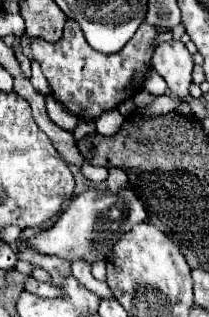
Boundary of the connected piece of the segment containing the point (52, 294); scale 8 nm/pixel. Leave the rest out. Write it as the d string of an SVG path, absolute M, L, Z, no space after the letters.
M30 278L30 280L34 284L32 284L32 288L26 288L26 290L30 290L32 294L36 294L40 298L56 298L60 294L58 286L54 286L54 284L44 284L44 282L38 282L36 278Z

